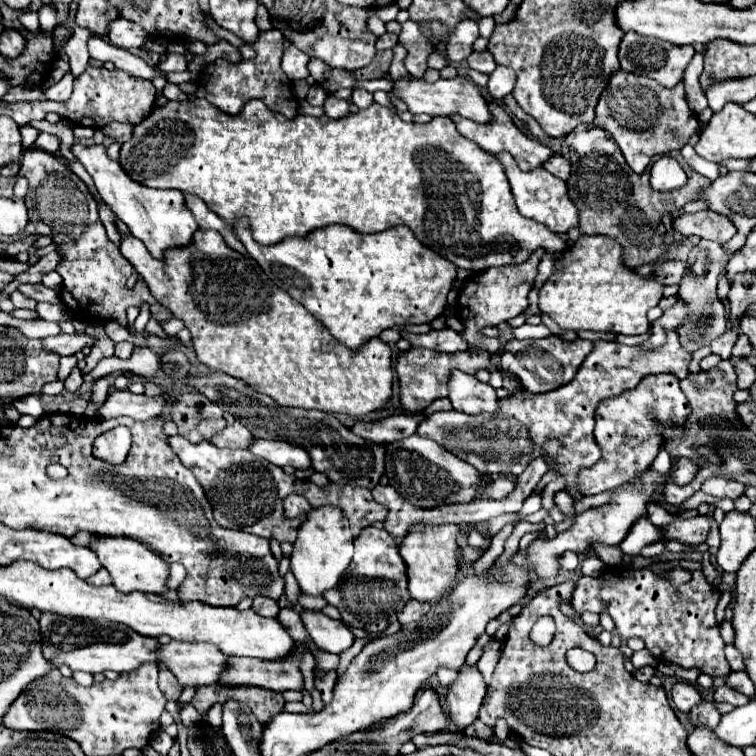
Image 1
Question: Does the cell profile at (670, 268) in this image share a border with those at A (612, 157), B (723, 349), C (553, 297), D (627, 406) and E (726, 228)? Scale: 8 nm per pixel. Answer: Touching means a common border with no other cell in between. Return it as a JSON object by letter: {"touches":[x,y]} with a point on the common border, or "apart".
{"A":{"touches":[678,260]},"B":"apart","C":{"touches":[658,280]},"D":"apart","E":"apart"}

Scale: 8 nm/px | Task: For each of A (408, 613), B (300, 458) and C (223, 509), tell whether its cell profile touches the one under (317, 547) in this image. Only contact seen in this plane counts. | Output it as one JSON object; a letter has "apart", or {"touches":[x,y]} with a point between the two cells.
{"A":"apart","B":"apart","C":{"touches":[325,505]}}

